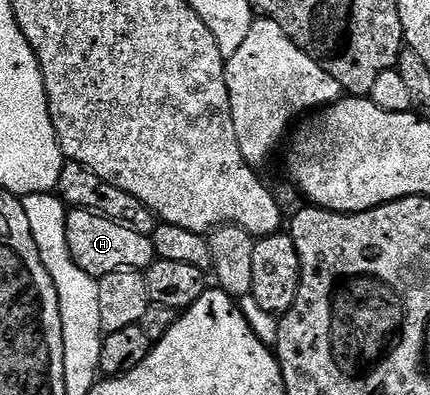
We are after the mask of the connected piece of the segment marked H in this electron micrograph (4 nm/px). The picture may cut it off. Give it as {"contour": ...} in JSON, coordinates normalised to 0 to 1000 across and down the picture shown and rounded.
{"contour":[[[165,529],[151,559],[151,600],[160,600],[160,641],[198,691],[242,706],[265,686],[340,681],[360,663],[360,633],[349,595],[291,580],[270,554],[247,554],[223,534]]]}

